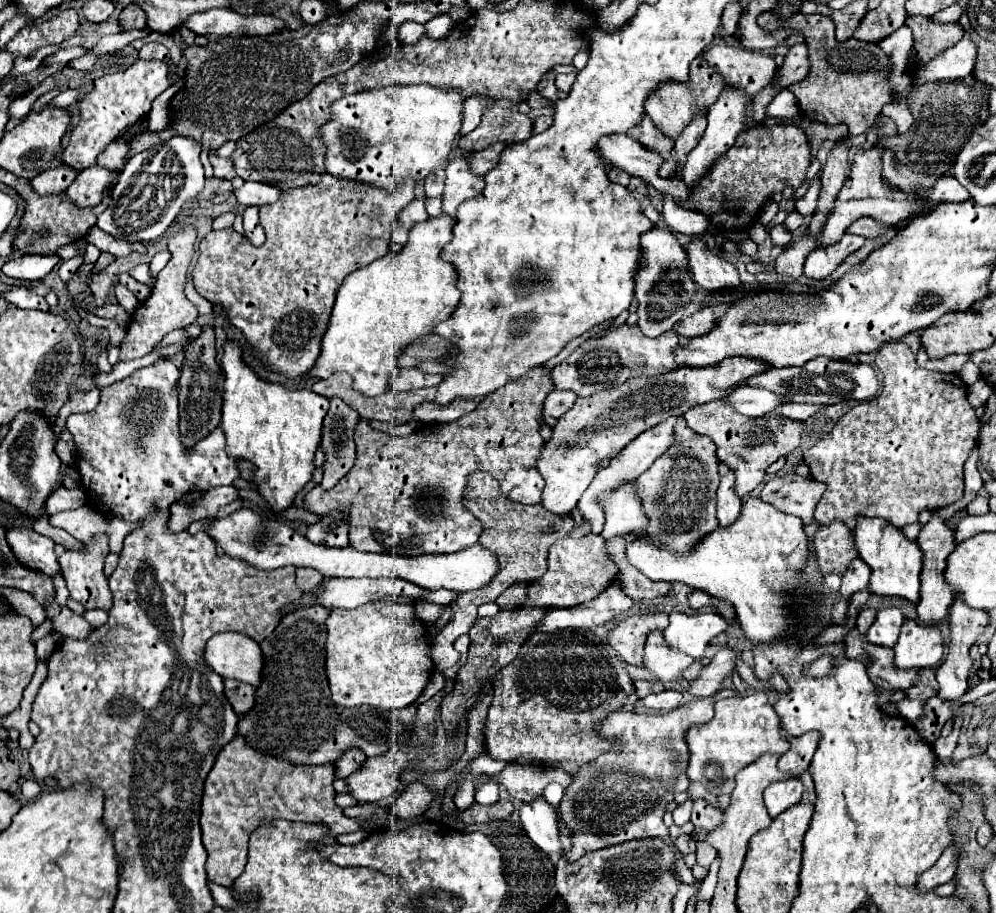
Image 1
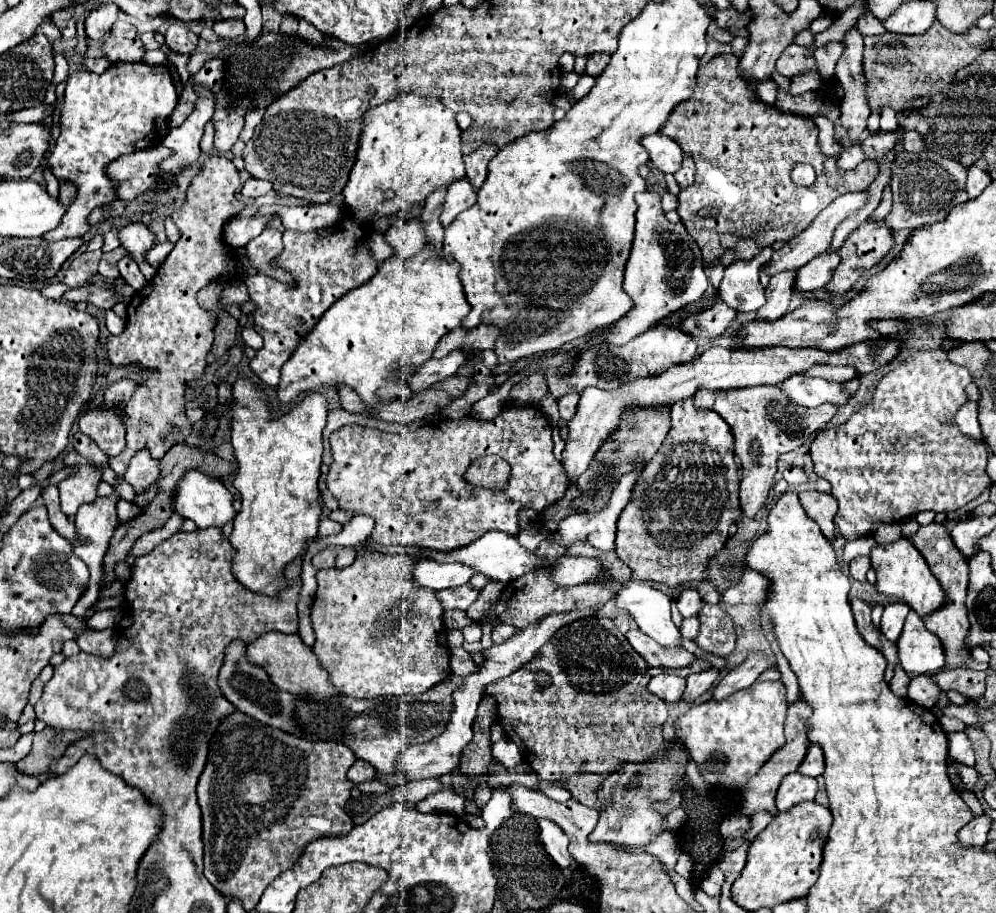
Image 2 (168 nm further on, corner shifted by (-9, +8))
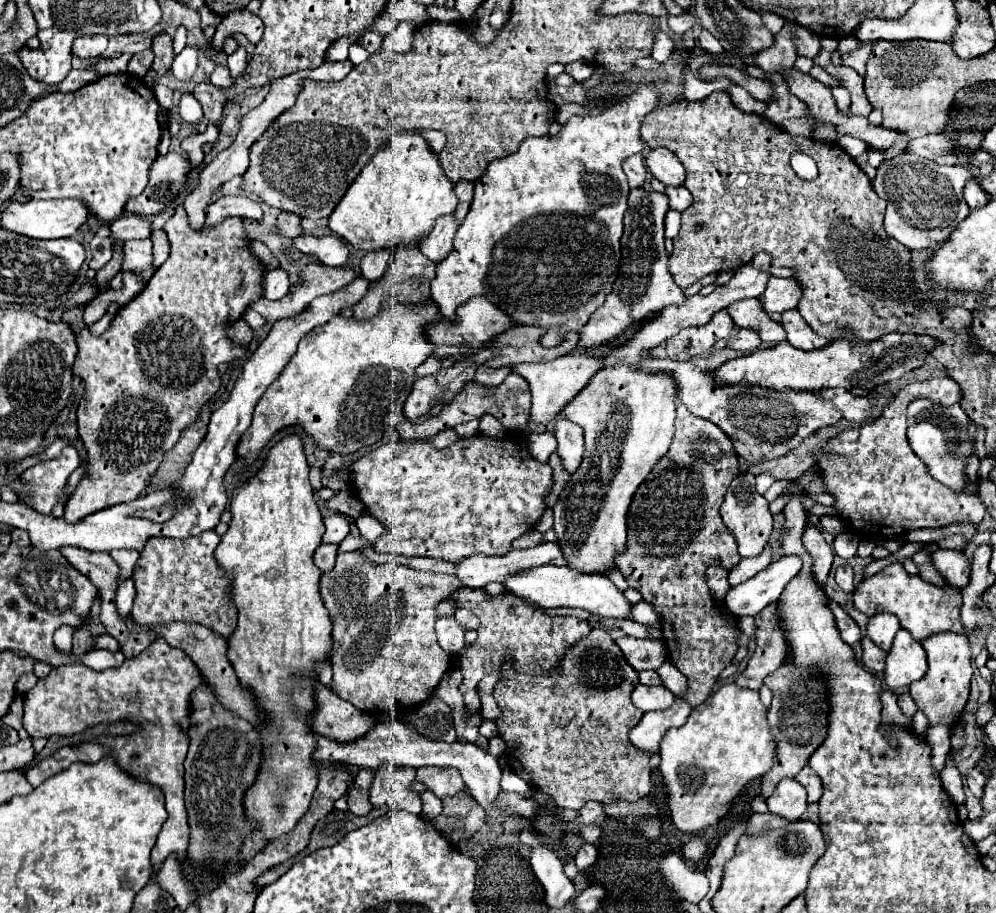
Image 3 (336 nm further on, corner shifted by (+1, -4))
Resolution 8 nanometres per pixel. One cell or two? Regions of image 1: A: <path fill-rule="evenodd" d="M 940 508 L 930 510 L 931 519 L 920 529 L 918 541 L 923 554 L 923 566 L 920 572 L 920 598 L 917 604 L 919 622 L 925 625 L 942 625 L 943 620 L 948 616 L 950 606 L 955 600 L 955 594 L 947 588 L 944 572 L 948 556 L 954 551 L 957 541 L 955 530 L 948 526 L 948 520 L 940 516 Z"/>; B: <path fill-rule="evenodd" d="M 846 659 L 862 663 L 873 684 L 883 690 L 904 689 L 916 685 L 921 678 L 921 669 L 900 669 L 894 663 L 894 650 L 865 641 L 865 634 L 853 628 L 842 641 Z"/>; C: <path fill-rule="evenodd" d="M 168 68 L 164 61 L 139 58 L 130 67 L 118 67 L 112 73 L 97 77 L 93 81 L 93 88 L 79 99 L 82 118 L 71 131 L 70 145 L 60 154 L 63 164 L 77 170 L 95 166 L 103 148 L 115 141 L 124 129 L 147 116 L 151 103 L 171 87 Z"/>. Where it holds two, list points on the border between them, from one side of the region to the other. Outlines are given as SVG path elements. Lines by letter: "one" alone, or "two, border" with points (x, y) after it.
A: one
B: one
C: one

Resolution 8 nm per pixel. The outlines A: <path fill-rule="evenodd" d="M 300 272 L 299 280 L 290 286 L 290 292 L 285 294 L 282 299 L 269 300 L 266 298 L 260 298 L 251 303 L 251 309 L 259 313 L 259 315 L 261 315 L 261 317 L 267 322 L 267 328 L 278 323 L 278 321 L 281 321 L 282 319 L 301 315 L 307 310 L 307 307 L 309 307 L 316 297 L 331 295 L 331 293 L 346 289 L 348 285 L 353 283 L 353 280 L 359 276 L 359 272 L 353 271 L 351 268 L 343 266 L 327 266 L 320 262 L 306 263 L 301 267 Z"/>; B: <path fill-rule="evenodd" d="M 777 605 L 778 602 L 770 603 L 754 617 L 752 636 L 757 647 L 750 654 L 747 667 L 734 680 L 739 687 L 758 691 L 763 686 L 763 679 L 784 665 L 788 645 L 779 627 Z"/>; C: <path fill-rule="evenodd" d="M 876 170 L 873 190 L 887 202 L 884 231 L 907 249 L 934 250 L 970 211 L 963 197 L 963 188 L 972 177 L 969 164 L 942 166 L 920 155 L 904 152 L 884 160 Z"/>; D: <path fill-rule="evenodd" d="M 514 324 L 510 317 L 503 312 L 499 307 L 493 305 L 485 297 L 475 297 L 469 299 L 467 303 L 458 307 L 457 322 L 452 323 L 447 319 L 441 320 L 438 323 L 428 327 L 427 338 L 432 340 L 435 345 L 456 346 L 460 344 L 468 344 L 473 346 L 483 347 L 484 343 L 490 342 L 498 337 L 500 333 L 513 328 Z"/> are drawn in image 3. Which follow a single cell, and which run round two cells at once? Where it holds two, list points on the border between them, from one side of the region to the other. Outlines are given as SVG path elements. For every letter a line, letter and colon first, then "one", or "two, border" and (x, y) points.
A: one
B: one
C: one
D: one

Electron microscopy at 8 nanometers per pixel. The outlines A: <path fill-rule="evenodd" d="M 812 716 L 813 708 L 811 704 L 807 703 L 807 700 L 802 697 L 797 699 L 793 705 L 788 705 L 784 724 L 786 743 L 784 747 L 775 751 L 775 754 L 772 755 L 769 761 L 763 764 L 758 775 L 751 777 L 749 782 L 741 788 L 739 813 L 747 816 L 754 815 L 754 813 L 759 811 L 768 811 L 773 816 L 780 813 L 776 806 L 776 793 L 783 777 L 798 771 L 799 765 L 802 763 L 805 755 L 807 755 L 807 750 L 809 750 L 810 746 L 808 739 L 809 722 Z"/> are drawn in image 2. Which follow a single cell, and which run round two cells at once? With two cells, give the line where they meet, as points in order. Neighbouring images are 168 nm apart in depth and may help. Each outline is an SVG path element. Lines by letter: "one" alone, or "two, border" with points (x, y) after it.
A: one

